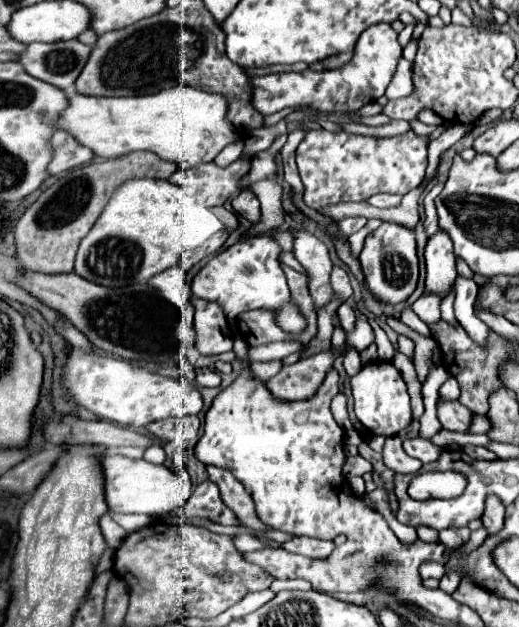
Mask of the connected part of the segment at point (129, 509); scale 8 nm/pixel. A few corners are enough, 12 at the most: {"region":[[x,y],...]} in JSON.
{"region":[[106,455],[114,513],[166,515],[192,495],[190,473]]}

